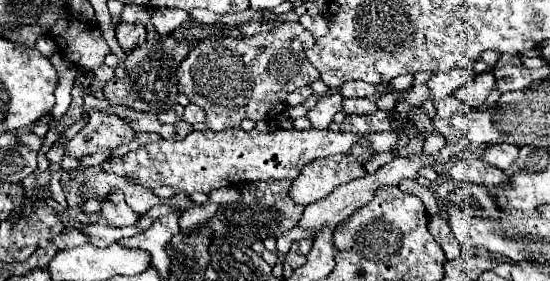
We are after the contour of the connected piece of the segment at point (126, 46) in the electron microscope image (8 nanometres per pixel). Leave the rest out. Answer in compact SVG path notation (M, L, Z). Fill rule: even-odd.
M121 22L115 28L117 40L125 52L131 52L137 44L141 44L147 36L147 28L143 22Z

